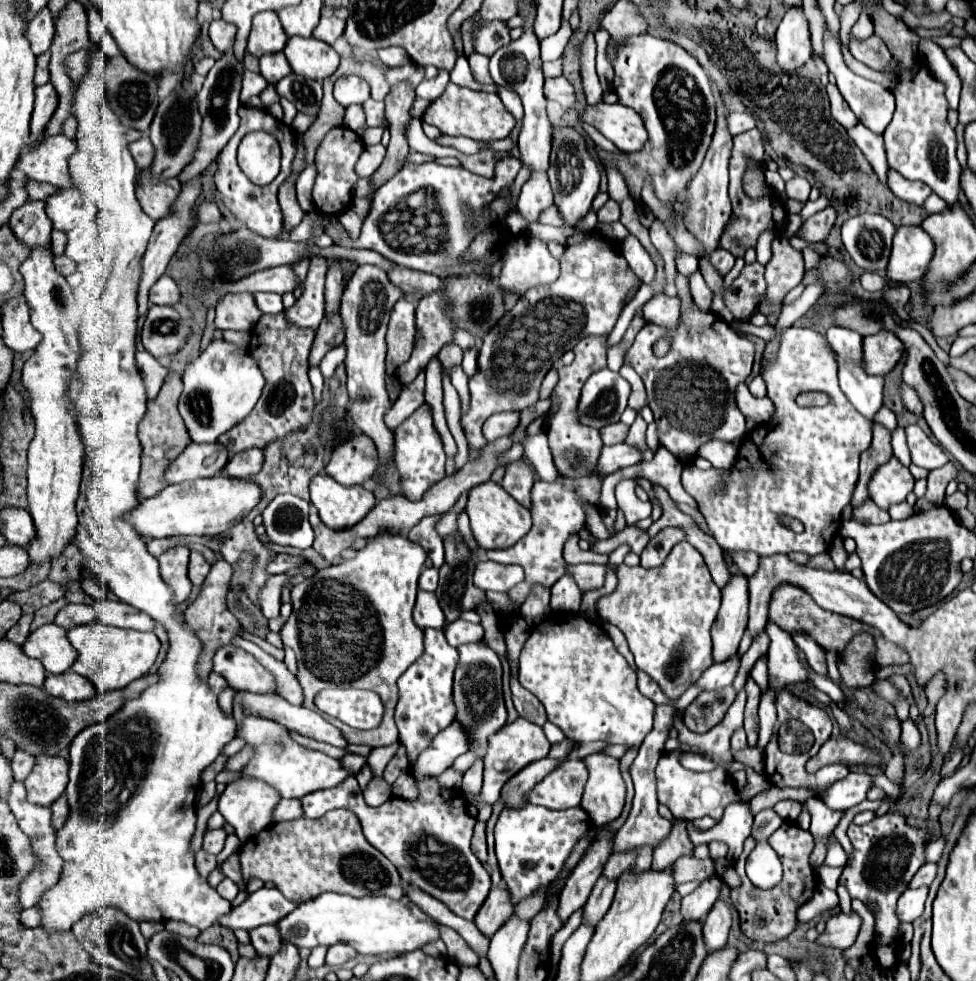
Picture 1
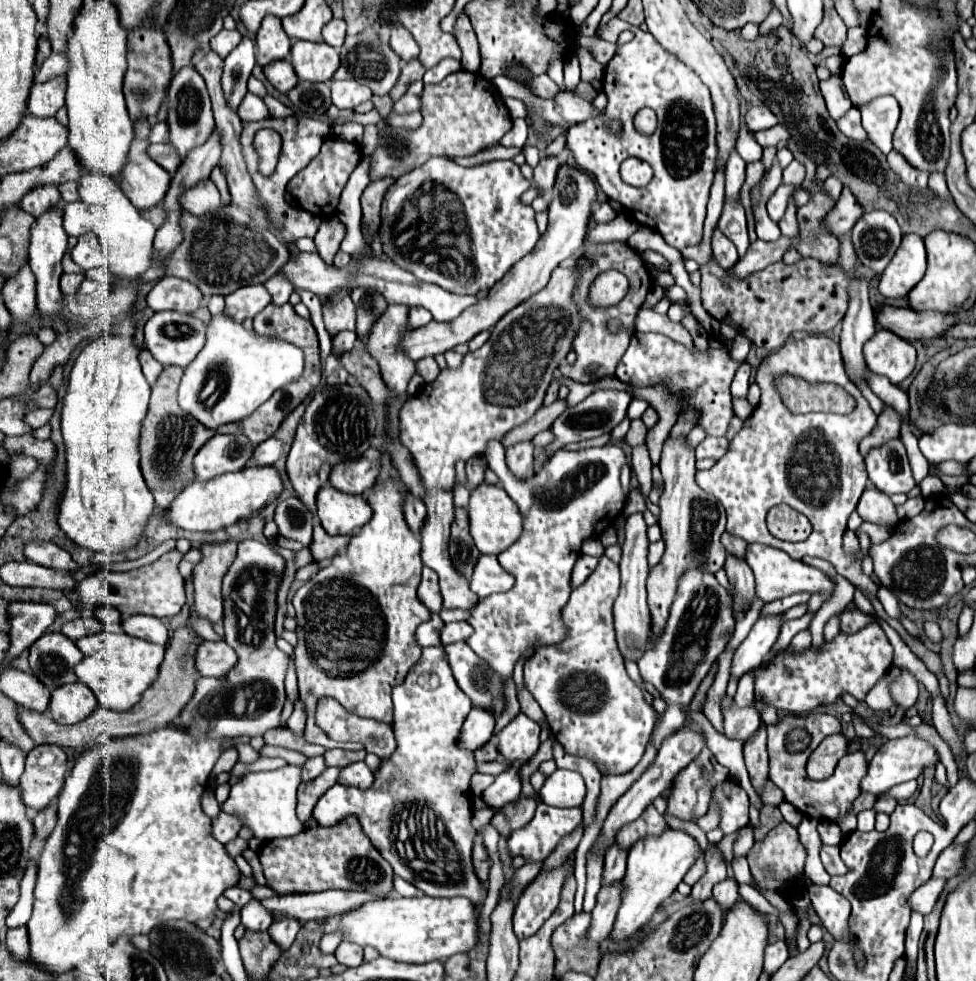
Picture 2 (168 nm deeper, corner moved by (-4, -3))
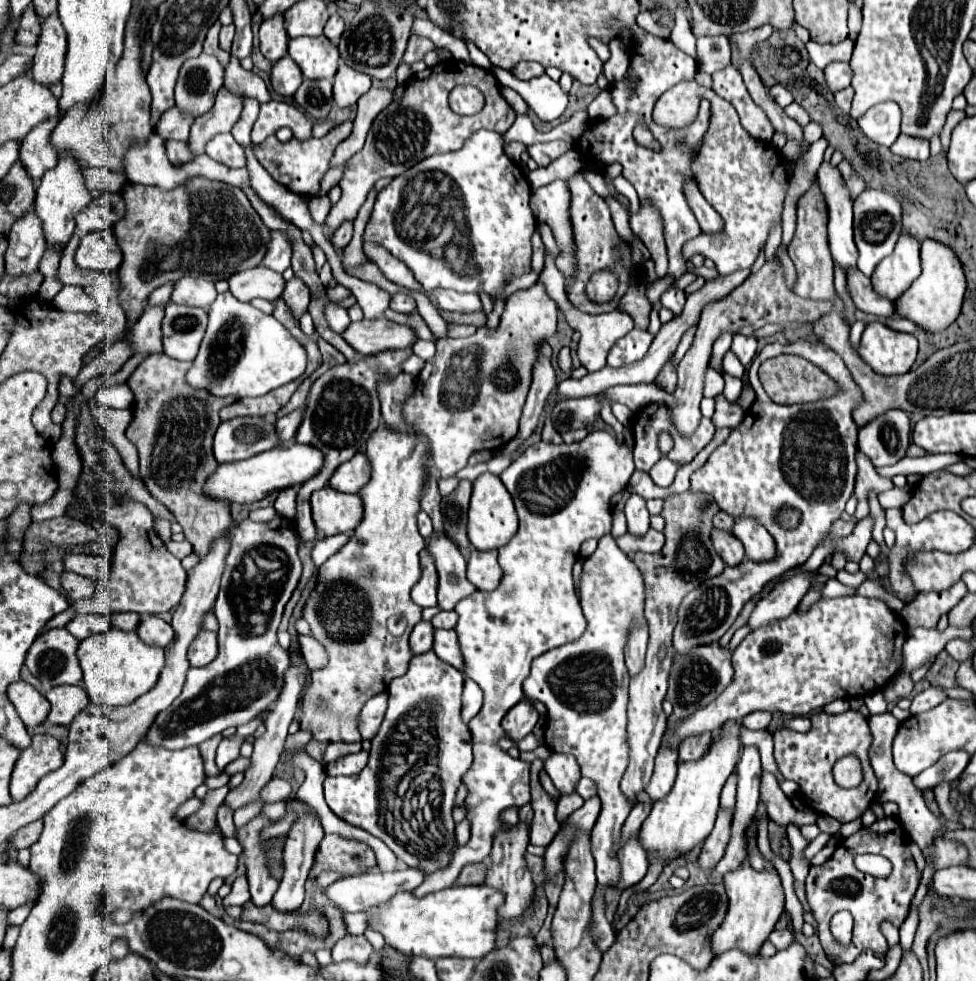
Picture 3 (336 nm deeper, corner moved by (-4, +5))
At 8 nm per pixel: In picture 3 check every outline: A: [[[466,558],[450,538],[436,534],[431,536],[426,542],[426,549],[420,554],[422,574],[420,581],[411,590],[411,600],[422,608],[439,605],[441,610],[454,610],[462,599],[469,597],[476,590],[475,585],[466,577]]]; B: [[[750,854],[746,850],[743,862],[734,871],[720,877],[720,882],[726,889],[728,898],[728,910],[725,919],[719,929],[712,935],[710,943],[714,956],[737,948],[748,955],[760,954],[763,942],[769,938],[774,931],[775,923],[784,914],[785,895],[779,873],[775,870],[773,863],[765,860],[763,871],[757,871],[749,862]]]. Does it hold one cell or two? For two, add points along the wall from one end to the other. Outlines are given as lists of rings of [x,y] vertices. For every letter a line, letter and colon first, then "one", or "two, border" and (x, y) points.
A: two, border (426, 549), (433, 559), (436, 568), (438, 604)
B: one

